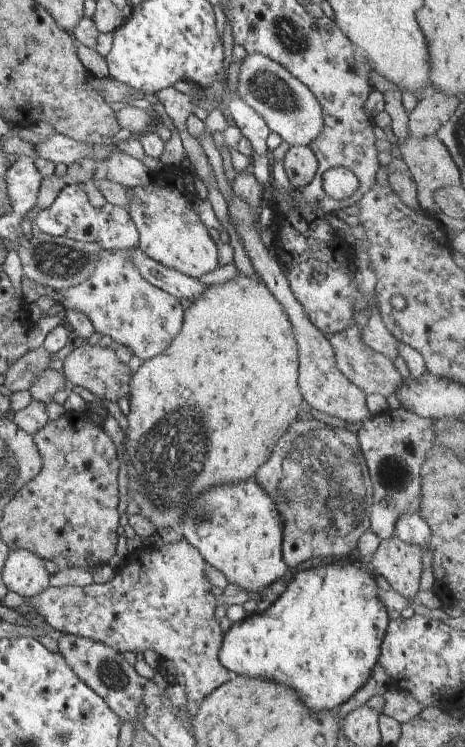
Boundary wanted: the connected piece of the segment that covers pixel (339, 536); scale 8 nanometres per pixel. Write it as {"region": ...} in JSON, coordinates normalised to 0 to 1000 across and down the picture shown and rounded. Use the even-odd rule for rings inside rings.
{"region":[[[680,561],[632,564],[598,588],[581,613],[551,631],[557,649],[587,667],[609,691],[606,744],[622,760],[656,750],[729,746],[757,739],[770,722],[798,705],[787,680],[800,675],[800,647],[789,618],[772,596],[768,580],[742,572],[716,572]]]}

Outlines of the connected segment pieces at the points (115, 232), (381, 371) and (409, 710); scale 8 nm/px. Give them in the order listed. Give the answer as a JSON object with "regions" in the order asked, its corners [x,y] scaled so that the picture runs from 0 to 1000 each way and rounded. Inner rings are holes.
{"regions":[[[[155,244],[144,245],[129,260],[120,262],[120,268],[112,270],[108,278],[84,281],[73,292],[75,308],[105,313],[114,317],[142,317],[161,323],[209,325],[219,333],[254,335],[254,333],[286,333],[299,329],[299,313],[297,307],[284,297],[284,290],[273,282],[273,278],[258,274],[243,274],[241,272],[228,272],[219,278],[202,278],[185,257],[174,246],[161,246]]],[[[766,434],[714,448],[705,455],[720,471],[727,493],[789,529],[817,526],[832,533],[865,514],[867,507],[847,491],[847,486],[828,474],[789,463]]],[[[847,918],[834,921],[822,929],[828,937],[824,953],[856,965],[860,969],[875,968],[882,963],[901,959],[912,949],[875,924],[856,922]]]]}

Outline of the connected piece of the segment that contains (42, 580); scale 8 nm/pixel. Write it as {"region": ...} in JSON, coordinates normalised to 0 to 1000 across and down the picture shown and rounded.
{"region":[[[60,735],[24,736],[4,760],[6,778],[17,790],[54,801],[75,799],[99,790],[108,768],[90,750]]]}

